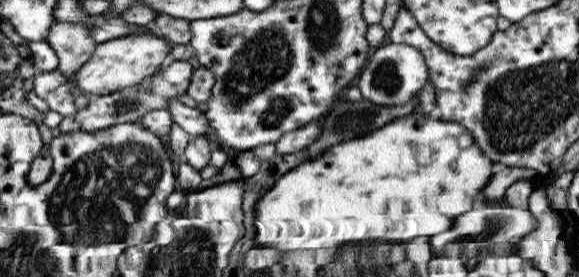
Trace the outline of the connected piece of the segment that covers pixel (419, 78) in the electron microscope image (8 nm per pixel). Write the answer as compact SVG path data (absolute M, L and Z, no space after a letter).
M389 41L373 49L370 62L362 75L357 79L364 99L375 105L401 107L415 99L427 81L427 69L423 56L418 49L407 44L394 44Z

